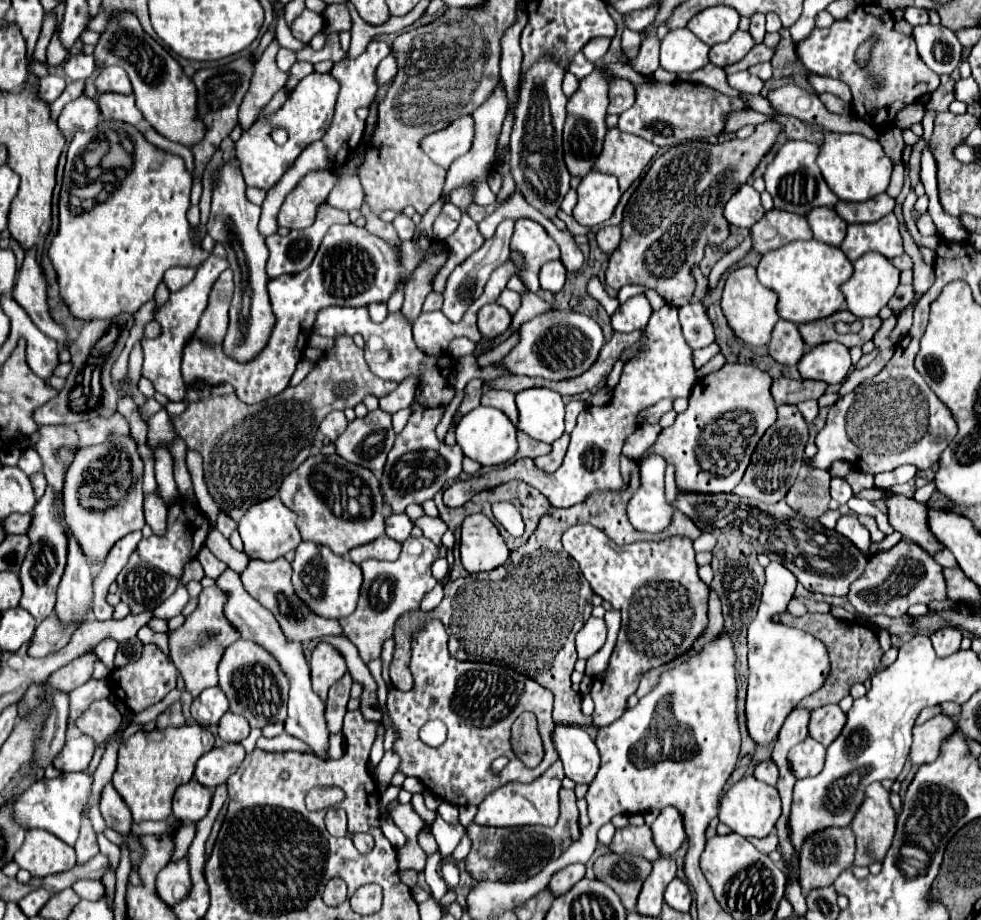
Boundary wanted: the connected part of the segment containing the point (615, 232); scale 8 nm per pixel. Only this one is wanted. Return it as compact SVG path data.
M605 226L597 232L597 244L605 254L613 254L621 242L621 226Z

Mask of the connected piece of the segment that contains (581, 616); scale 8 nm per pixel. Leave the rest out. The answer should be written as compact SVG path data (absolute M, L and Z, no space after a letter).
M620 456L620 467L624 484L619 488L619 492L609 490L593 492L585 502L575 504L571 508L551 508L549 500L545 500L541 492L537 492L533 486L525 482L507 482L491 490L483 490L475 494L461 508L448 508L444 504L444 489L437 492L433 498L439 516L443 512L445 514L455 512L459 520L475 512L481 512L487 518L495 520L491 504L511 502L523 516L525 534L521 538L513 538L509 532L505 532L505 544L511 550L519 548L521 544L525 546L521 546L517 552L511 552L509 560L503 564L501 570L489 574L465 574L465 576L455 546L455 568L451 572L451 578L443 586L445 598L435 610L421 614L421 620L435 618L445 624L445 630L449 634L449 650L453 658L475 662L503 662L515 668L517 672L533 678L541 686L549 688L555 694L553 718L569 722L573 726L591 726L591 718L587 718L581 712L581 694L571 688L571 672L577 662L575 634L591 616L593 590L589 588L589 582L581 574L577 562L573 562L569 554L563 550L561 534L581 522L589 522L595 528L601 528L619 546L644 540L661 541L671 536L687 536L689 540L695 540L701 534L701 530L681 512L675 512L669 530L655 534L633 530L633 526L627 520L626 508L632 495L640 487L640 469L627 456Z

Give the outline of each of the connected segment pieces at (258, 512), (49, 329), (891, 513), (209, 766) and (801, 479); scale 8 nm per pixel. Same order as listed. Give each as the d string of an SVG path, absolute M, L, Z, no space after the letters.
M279 496L263 500L261 504L253 504L253 508L249 508L249 512L245 512L245 516L239 522L239 534L247 556L271 562L285 556L289 550L295 550L301 542L295 518L297 516L279 500Z
M35 248L25 252L25 260L21 264L21 270L17 272L17 280L13 286L13 298L25 308L33 324L47 334L49 338L57 340L61 346L65 344L67 336L65 332L51 320L49 308L47 308L47 282L45 276L35 260Z
M869 488L869 490L861 490L857 494L859 498L865 498L869 502L875 500L885 500L887 502L887 516L891 518L891 526L901 532L905 538L913 540L915 544L919 544L921 548L925 548L929 554L941 550L943 546L937 544L935 536L929 532L927 528L927 506L911 500L903 494L893 494L885 488Z
M225 744L213 748L209 754L203 754L195 766L195 780L205 784L207 788L215 788L225 784L227 778L239 768L245 758L245 750L241 744Z
M803 464L795 484L791 486L789 494L785 496L787 504L801 512L801 516L809 516L817 520L823 512L829 510L829 472L827 470L813 470Z

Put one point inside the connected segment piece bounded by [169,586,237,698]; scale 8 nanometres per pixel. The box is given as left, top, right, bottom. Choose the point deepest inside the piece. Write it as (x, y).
(198, 664)

